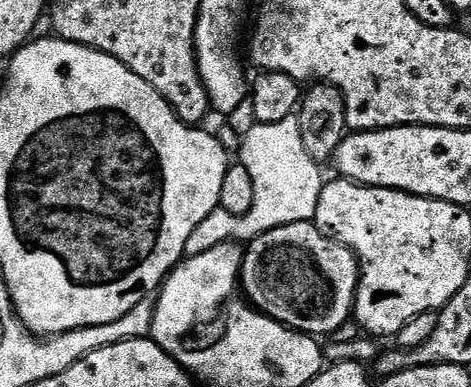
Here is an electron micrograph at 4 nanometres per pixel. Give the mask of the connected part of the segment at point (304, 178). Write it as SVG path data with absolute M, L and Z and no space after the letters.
M294 116L284 118L284 122L256 123L246 136L241 137L240 162L252 174L256 186L256 198L252 198L252 210L241 218L236 214L216 211L208 214L206 224L250 224L254 236L264 234L285 224L295 224L305 220L313 221L324 177L319 161L313 160L304 150L300 139L300 126Z

